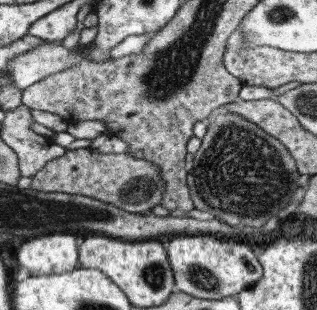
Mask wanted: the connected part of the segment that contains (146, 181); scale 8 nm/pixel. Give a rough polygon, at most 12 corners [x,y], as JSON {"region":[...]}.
{"region":[[86,145],[49,160],[32,190],[150,214],[165,182],[151,162]]}

